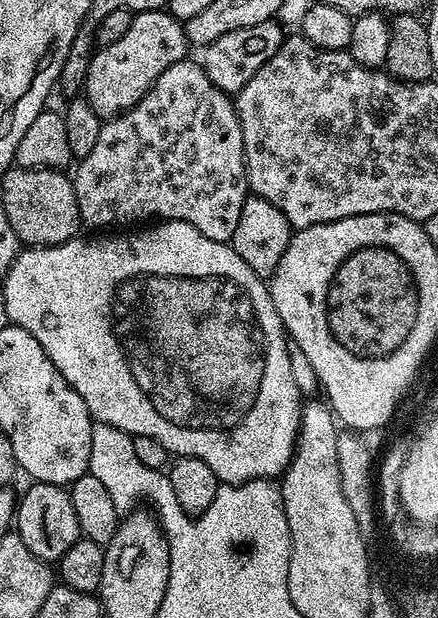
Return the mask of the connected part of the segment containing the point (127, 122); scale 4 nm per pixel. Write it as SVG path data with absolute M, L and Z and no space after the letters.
M192 59L166 67L137 105L119 117L105 120L98 143L94 143L90 155L79 158L75 169L72 186L78 199L80 220L85 226L116 225L119 221L144 223L147 217L156 217L152 219L185 221L202 231L206 239L228 243L234 235L234 227L238 227L242 203L250 196L242 127L233 98L214 87L203 64L196 62L195 65Z

